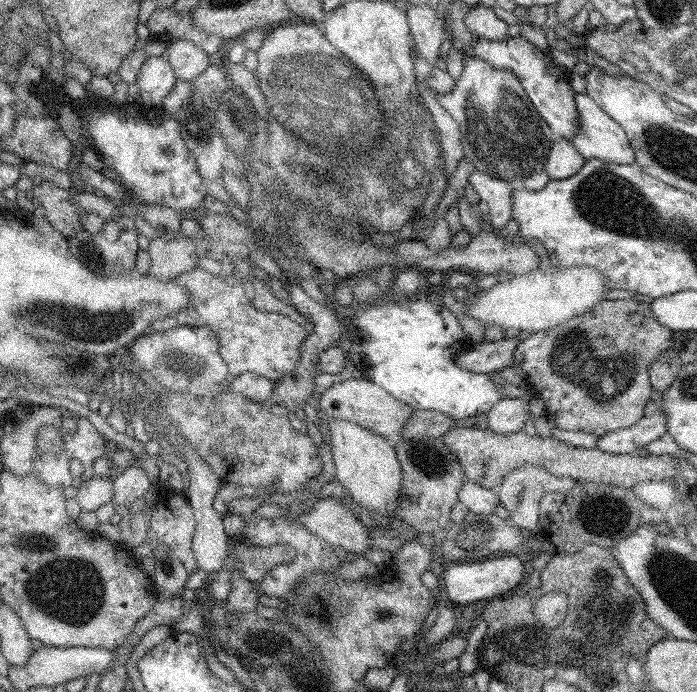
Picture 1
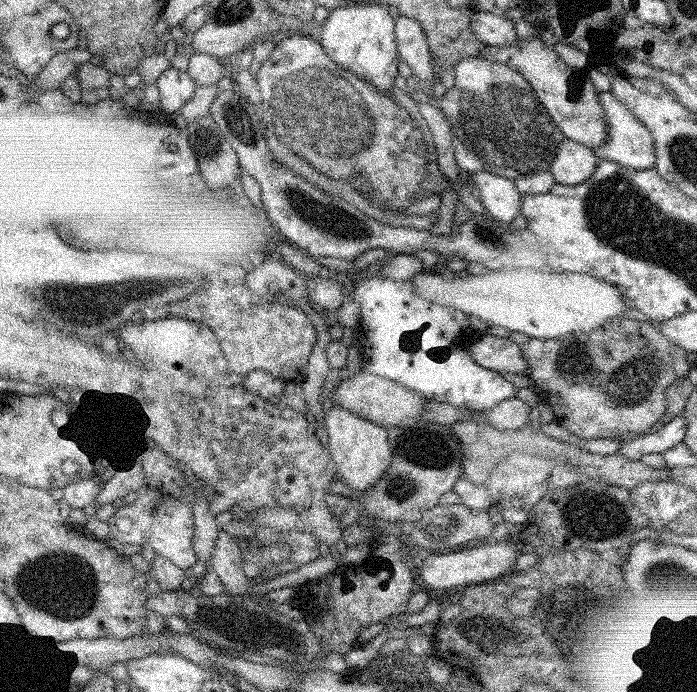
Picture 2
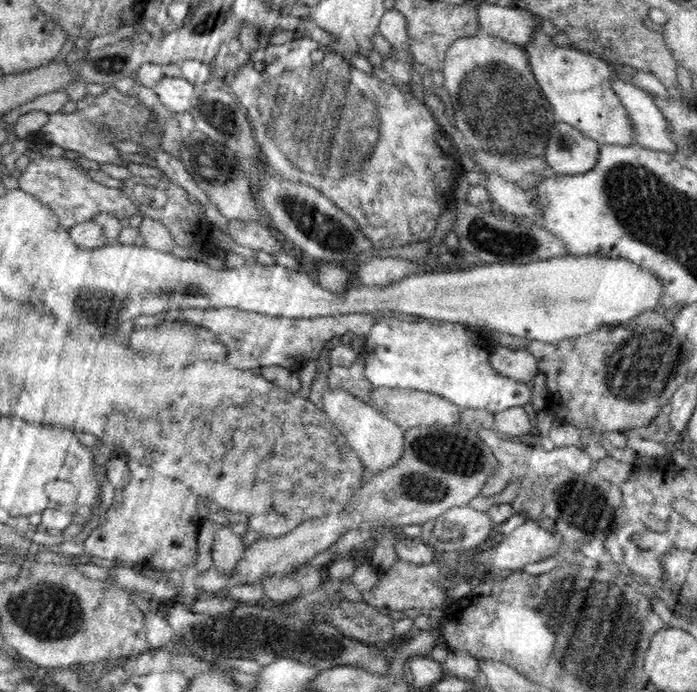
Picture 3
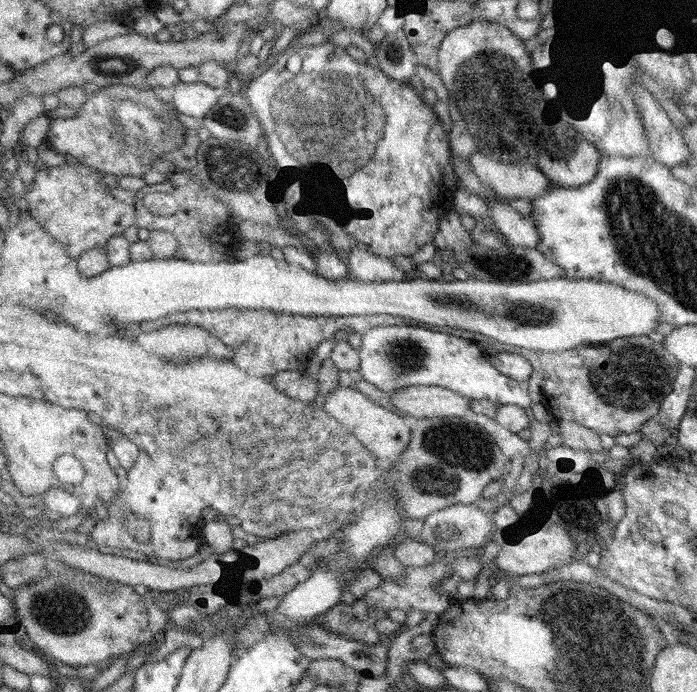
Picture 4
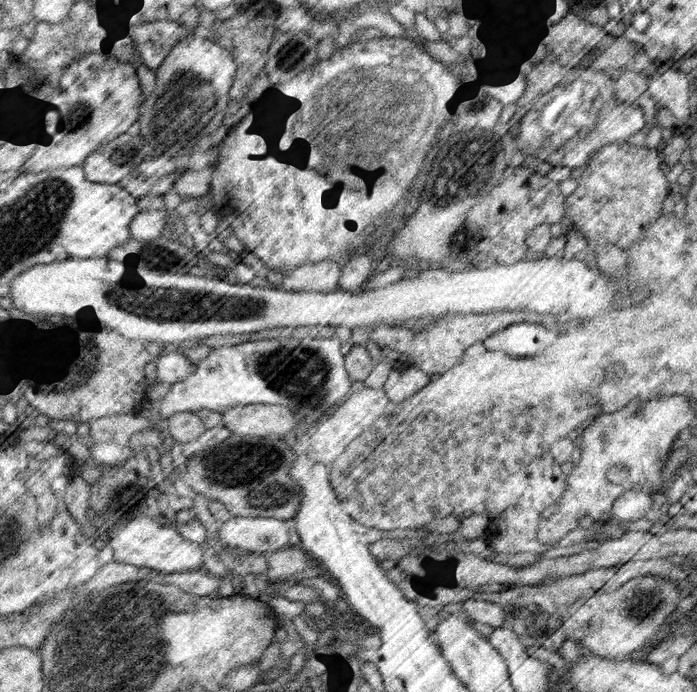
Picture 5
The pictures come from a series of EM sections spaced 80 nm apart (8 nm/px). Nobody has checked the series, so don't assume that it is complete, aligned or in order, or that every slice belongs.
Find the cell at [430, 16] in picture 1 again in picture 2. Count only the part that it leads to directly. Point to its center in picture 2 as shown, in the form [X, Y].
[412, 49]

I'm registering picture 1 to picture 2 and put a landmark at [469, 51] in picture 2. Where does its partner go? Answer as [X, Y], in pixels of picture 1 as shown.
[475, 49]

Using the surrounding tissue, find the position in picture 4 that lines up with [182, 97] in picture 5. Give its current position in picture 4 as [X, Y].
[496, 75]

